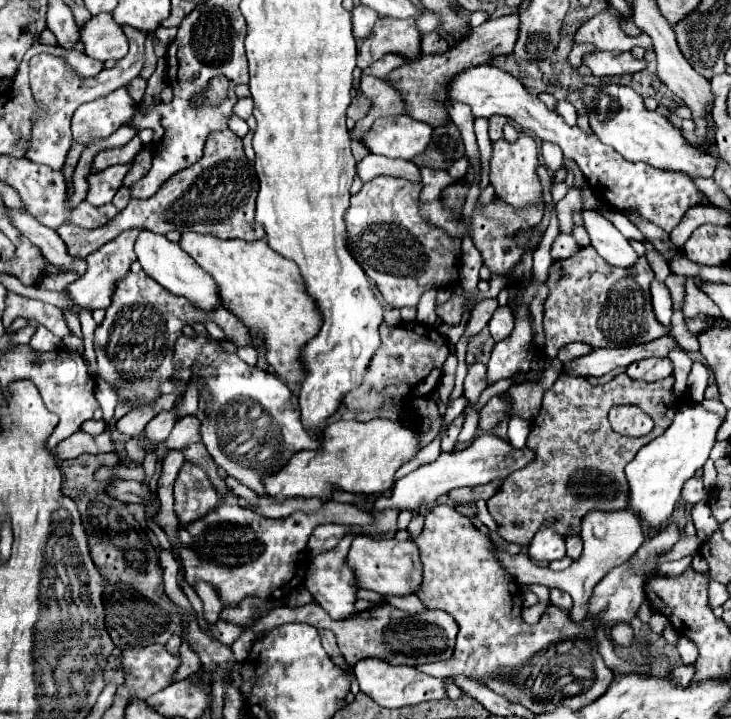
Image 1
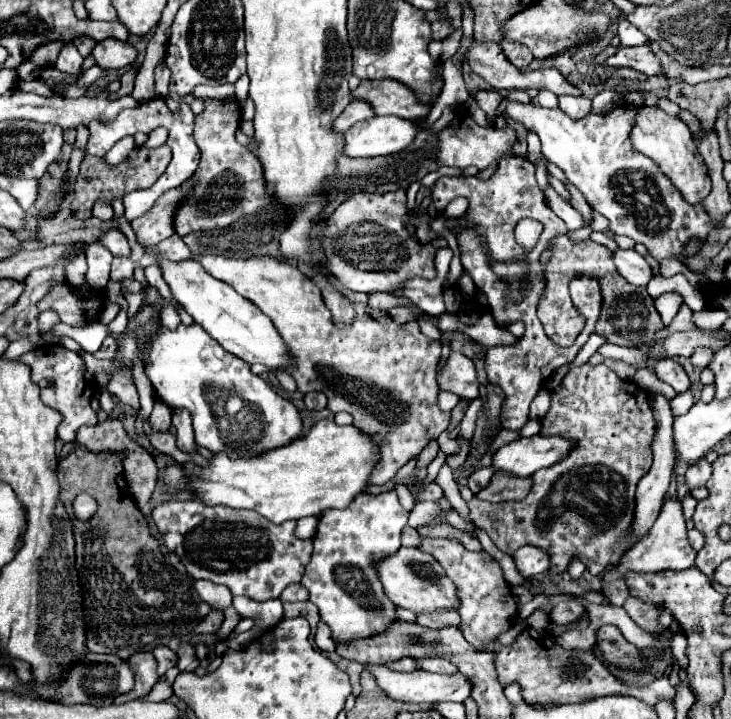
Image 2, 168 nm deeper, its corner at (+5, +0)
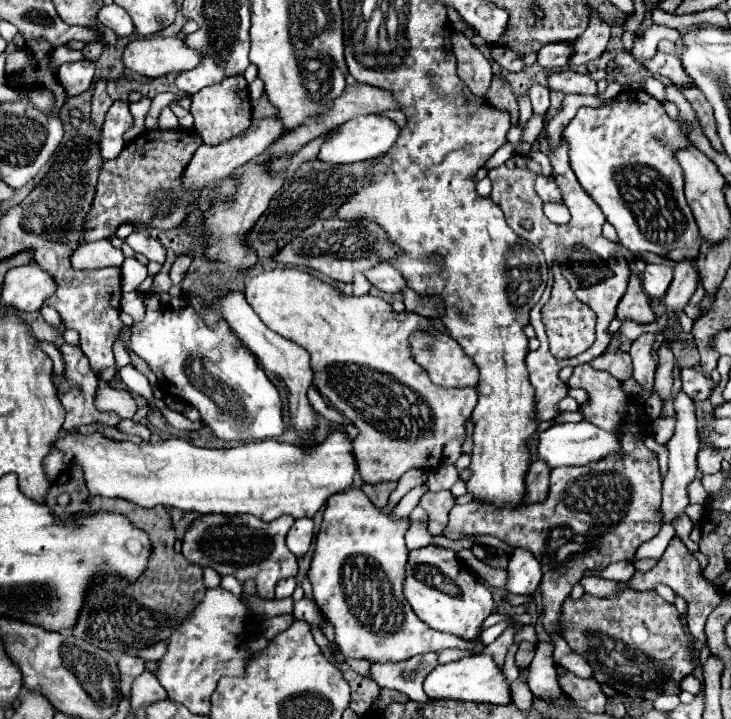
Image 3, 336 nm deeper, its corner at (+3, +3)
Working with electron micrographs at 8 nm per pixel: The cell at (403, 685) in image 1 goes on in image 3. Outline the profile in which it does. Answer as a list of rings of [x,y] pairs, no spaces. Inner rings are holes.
[[[471,654],[461,660],[435,666],[423,682],[423,690],[431,700],[469,700],[469,702],[511,702],[509,684],[505,682],[503,670],[487,654]]]

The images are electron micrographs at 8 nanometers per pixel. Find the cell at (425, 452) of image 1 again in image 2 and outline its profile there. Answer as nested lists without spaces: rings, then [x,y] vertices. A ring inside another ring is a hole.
[[[395,490],[380,495],[362,492],[349,507],[321,513],[313,537],[313,555],[305,567],[301,585],[309,589],[311,601],[319,607],[321,619],[329,625],[335,645],[379,635],[385,627],[399,621],[395,603],[383,593],[381,581],[377,579],[375,561],[399,551],[401,531],[407,519],[409,513],[399,504]]]

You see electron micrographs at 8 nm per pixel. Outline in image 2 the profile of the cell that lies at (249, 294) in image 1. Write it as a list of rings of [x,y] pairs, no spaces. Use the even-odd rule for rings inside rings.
[[[215,255],[195,257],[213,277],[229,283],[239,295],[253,301],[275,325],[279,335],[289,345],[295,367],[289,371],[297,381],[299,393],[307,395],[311,391],[323,391],[329,399],[327,409],[333,413],[347,411],[353,415],[353,425],[373,437],[379,445],[381,459],[369,475],[371,485],[385,485],[397,471],[411,459],[415,459],[429,441],[437,439],[451,421],[451,411],[441,411],[437,405],[439,385],[437,385],[437,363],[441,359],[441,341],[429,341],[419,329],[419,323],[397,325],[387,311],[375,311],[369,305],[355,303],[355,317],[351,327],[337,327],[333,323],[331,311],[327,309],[321,289],[297,267],[279,263],[273,257],[251,257],[251,259],[227,259]]]

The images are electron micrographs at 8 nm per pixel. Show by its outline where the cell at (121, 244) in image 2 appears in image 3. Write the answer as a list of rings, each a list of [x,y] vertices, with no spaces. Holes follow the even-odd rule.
[[[133,232],[125,238],[125,242],[137,252],[137,254],[143,254],[149,262],[159,262],[163,264],[165,262],[165,248],[147,236],[147,232]]]

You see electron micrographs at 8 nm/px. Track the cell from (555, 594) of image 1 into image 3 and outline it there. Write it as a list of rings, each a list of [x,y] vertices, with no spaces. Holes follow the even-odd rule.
[[[625,588],[613,598],[589,594],[583,594],[579,600],[567,598],[557,622],[559,634],[567,644],[575,652],[587,656],[595,670],[593,678],[601,684],[609,684],[613,690],[655,700],[661,690],[679,692],[679,680],[695,668],[677,608],[665,602],[655,590],[635,592]]]

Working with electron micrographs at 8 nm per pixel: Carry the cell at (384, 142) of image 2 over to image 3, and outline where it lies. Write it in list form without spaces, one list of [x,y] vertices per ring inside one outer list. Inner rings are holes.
[[[357,116],[351,118],[349,122],[341,124],[333,136],[329,136],[319,152],[319,158],[329,164],[349,164],[349,162],[359,162],[359,160],[369,160],[375,158],[383,152],[389,152],[389,148],[395,144],[399,138],[401,128],[387,116]]]

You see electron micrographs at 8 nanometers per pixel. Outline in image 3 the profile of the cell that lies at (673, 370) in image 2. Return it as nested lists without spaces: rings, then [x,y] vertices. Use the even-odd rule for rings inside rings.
[[[681,368],[681,382],[683,382],[683,392],[691,400],[705,400],[711,396],[711,390],[715,388],[715,382],[709,376],[693,368]]]

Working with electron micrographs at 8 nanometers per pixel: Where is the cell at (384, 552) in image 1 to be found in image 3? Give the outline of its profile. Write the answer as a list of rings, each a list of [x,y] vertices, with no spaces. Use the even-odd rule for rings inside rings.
[[[425,546],[425,548],[417,548],[417,550],[409,552],[405,582],[403,582],[403,594],[405,594],[407,602],[411,604],[413,612],[425,624],[429,624],[435,630],[451,632],[451,634],[455,634],[463,640],[473,640],[477,636],[479,628],[481,628],[481,622],[495,608],[489,588],[483,586],[481,582],[477,582],[473,578],[473,574],[469,574],[467,566],[463,564],[463,560],[453,550],[445,550],[445,548],[439,548],[439,546]],[[435,574],[441,574],[447,580],[451,580],[461,590],[461,594],[449,596],[449,594],[437,590],[435,584],[433,584]]]

